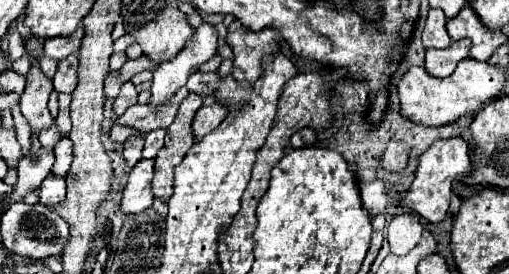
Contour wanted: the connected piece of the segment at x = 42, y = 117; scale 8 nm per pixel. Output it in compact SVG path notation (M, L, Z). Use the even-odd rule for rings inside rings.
M31 58L31 70L27 72L27 86L21 96L21 112L31 124L33 132L41 132L53 124L53 118L47 110L49 94L53 92L53 82L47 78L41 68L39 60Z

